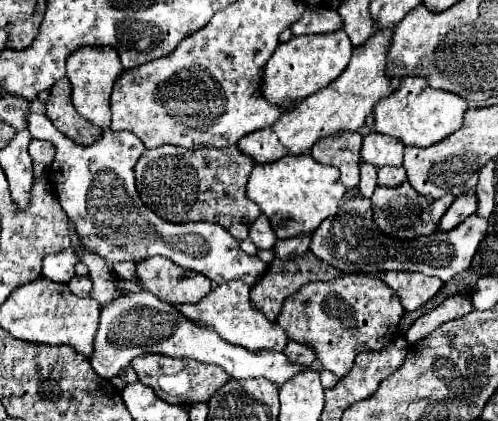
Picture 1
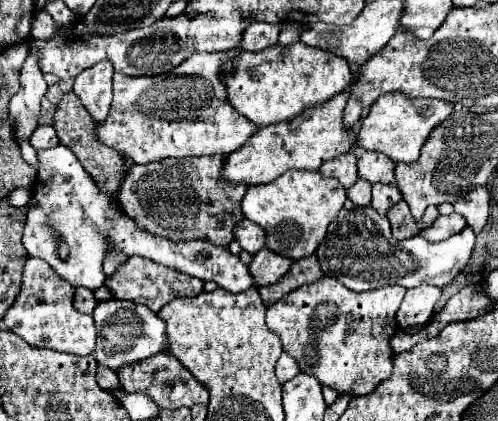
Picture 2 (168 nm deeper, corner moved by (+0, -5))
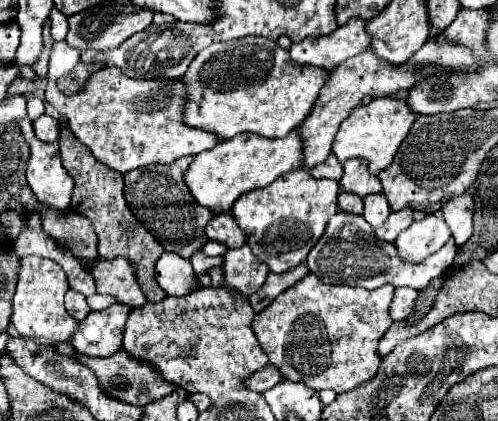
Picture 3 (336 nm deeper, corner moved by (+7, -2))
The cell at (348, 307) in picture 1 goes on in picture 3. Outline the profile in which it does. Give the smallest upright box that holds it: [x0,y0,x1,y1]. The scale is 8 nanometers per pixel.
[252,273,392,393]

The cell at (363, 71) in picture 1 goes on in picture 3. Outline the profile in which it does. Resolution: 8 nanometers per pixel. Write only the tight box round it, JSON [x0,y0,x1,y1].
[184,129,304,211]

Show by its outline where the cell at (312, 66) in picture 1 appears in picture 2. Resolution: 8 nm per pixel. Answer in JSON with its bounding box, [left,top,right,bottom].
[221,42,351,126]

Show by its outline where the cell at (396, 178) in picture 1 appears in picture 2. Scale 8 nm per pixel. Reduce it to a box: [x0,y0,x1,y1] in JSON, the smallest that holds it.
[371,184,401,214]

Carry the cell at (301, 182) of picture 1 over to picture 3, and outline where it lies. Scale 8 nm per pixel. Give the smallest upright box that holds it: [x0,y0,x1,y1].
[232,169,340,273]

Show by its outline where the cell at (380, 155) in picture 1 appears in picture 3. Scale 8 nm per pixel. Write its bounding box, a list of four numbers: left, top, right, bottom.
[340,159,382,197]

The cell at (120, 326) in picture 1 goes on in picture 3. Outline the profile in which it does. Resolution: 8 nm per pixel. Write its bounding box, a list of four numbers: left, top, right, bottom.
[72,303,130,357]

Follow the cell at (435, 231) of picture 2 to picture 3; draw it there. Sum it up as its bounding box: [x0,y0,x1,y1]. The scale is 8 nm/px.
[396,213,452,263]

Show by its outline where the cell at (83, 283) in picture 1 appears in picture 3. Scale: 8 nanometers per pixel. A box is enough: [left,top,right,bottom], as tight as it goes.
[66,289,90,321]

